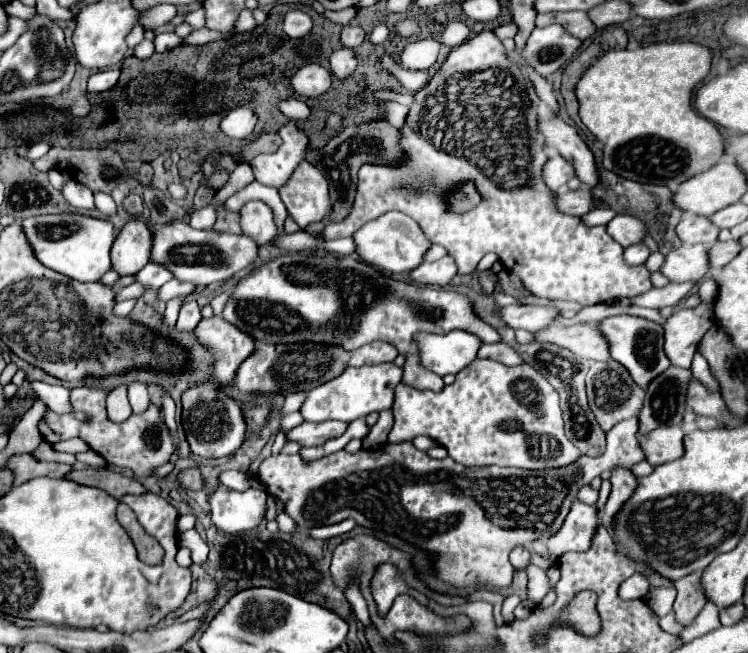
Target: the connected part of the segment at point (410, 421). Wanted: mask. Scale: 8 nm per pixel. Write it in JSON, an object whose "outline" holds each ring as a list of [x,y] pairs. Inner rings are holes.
{"outline":[[[478,358],[476,362],[472,362],[472,366],[456,374],[454,384],[444,386],[440,392],[418,390],[400,382],[394,392],[392,412],[394,426],[388,436],[390,444],[408,442],[422,434],[444,446],[448,450],[448,456],[464,466],[514,466],[524,470],[548,470],[570,466],[582,456],[580,450],[564,434],[558,392],[530,364],[506,366],[496,360]]]}

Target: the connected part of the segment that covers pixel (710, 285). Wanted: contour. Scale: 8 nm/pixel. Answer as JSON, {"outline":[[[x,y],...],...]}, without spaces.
{"outline":[[[712,278],[702,280],[702,284],[698,286],[700,300],[702,300],[704,304],[712,304],[712,302],[714,302],[714,298],[716,298],[716,290],[718,290],[718,286],[716,286],[716,282],[714,282]]]}

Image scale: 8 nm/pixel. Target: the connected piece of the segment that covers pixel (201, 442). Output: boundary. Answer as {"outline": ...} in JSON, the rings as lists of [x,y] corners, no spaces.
{"outline":[[[214,384],[202,388],[192,388],[182,394],[182,424],[186,430],[186,438],[190,442],[190,448],[194,454],[202,458],[222,458],[234,454],[240,444],[246,438],[246,426],[244,418],[240,414],[240,406],[234,402],[234,398],[214,392]]]}

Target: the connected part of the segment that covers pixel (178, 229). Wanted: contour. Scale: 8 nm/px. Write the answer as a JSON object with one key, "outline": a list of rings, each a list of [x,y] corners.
{"outline":[[[176,220],[154,232],[152,260],[164,262],[178,280],[190,280],[198,286],[228,280],[244,270],[250,270],[258,260],[258,244],[246,234],[226,234],[216,230],[194,230],[188,222]]]}

